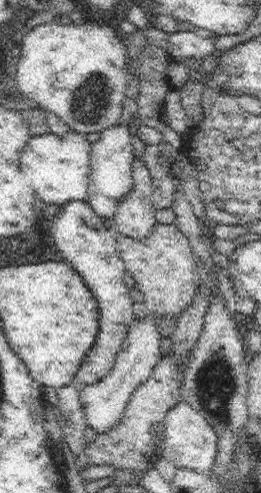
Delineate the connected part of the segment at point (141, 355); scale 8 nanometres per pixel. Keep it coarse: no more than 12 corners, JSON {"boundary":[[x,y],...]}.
{"boundary":[[155,316],[136,319],[111,373],[80,385],[97,433],[119,423],[161,359]]}

